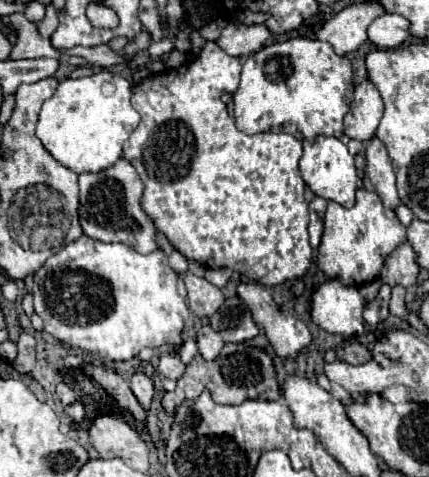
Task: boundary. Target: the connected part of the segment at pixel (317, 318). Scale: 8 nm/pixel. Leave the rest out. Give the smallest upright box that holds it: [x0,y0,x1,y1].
[311,280,363,336]

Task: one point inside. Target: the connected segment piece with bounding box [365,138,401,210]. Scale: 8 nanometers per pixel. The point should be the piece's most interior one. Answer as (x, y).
(380, 172)

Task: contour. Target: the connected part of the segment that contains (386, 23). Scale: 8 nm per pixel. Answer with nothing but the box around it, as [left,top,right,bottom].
[367,14,411,48]

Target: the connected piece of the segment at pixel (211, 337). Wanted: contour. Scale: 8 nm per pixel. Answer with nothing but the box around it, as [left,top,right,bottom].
[197,324,225,360]

